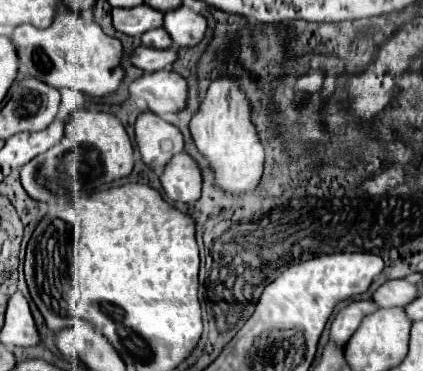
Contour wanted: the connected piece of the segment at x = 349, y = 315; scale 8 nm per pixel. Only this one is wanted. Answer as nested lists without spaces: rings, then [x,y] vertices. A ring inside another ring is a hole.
[[[360,300],[360,302],[352,302],[346,308],[342,308],[330,328],[330,338],[338,344],[346,344],[350,340],[350,336],[356,332],[356,328],[360,326],[362,318],[376,312],[378,306],[372,300]]]

